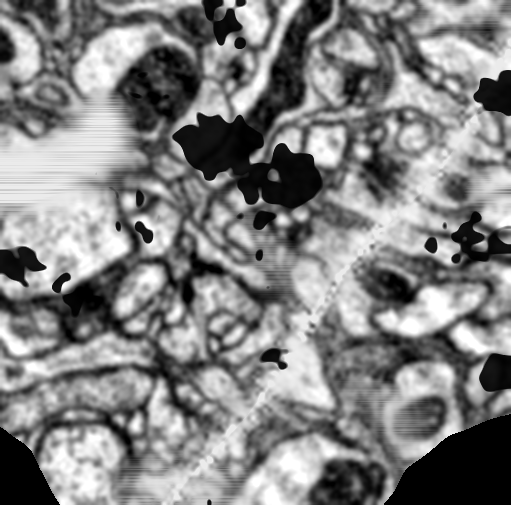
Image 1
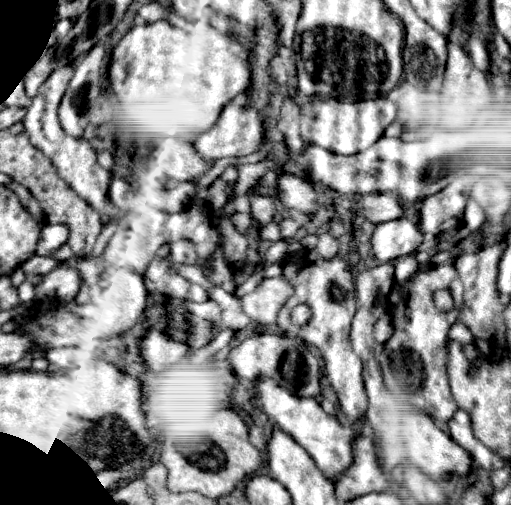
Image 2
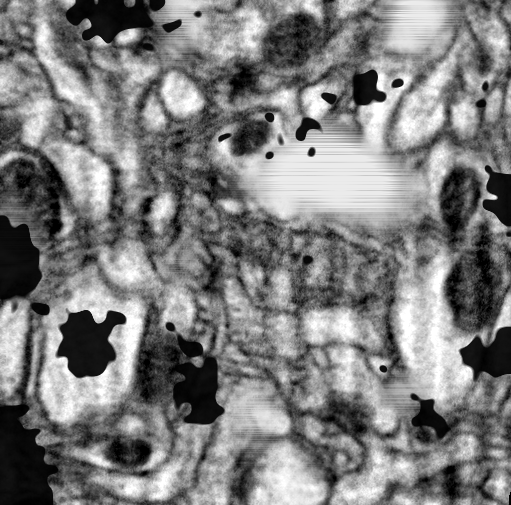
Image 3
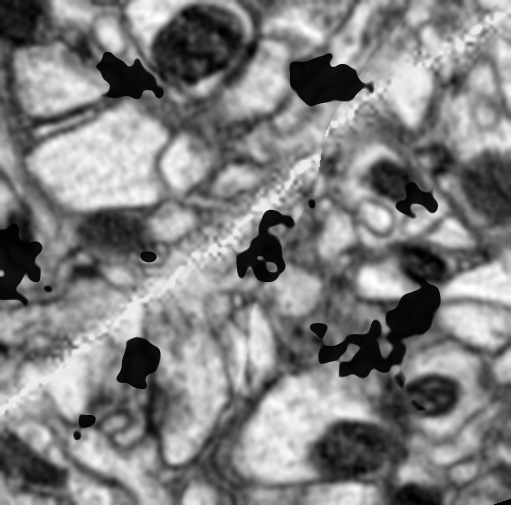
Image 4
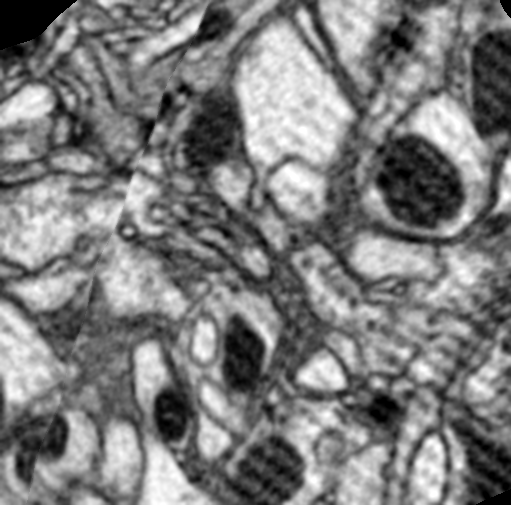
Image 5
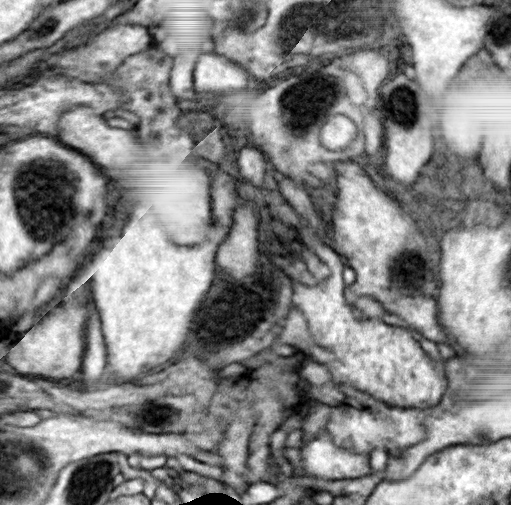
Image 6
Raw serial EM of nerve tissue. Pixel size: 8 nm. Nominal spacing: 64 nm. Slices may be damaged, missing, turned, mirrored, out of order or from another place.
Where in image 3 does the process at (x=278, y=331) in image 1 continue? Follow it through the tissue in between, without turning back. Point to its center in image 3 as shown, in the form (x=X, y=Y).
(x=280, y=290)

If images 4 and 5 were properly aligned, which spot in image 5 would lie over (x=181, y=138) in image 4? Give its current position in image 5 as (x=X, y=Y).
(x=319, y=178)

